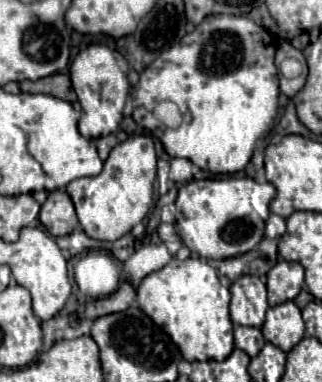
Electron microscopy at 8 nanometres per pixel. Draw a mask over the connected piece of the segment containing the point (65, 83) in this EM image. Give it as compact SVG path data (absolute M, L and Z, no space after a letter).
M53 74L47 78L41 78L39 82L19 82L21 92L29 92L29 94L47 94L47 96L55 96L61 98L65 102L77 102L75 98L75 90L71 90L71 80L67 74Z

